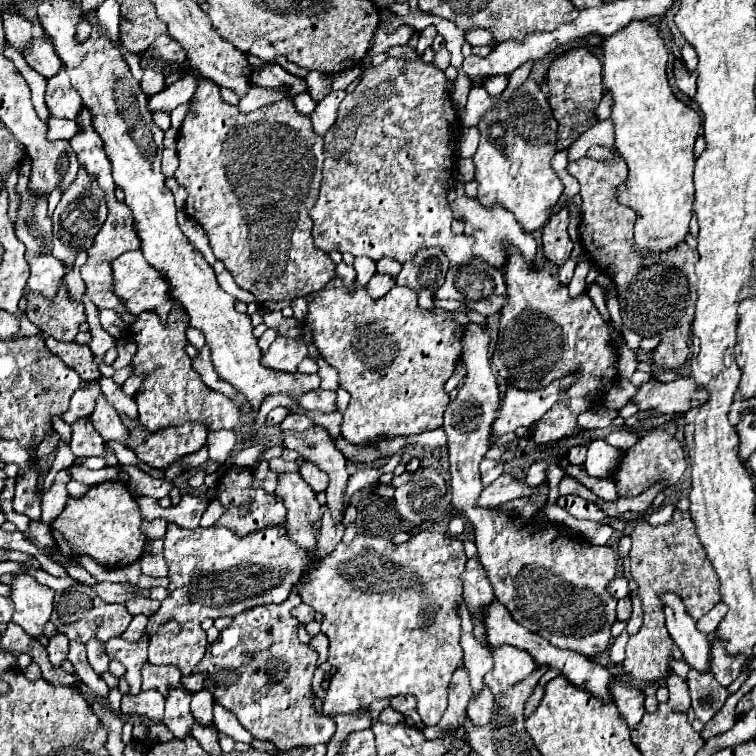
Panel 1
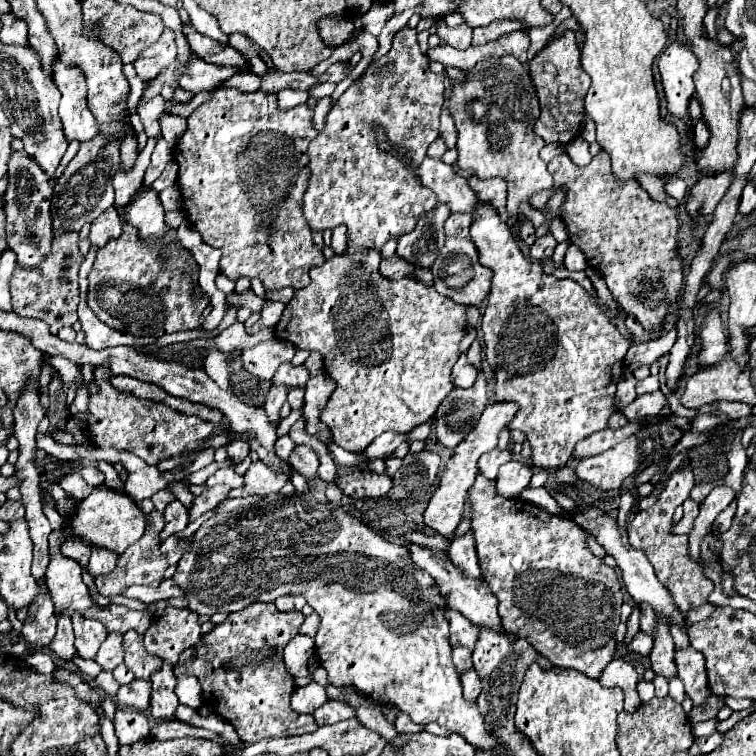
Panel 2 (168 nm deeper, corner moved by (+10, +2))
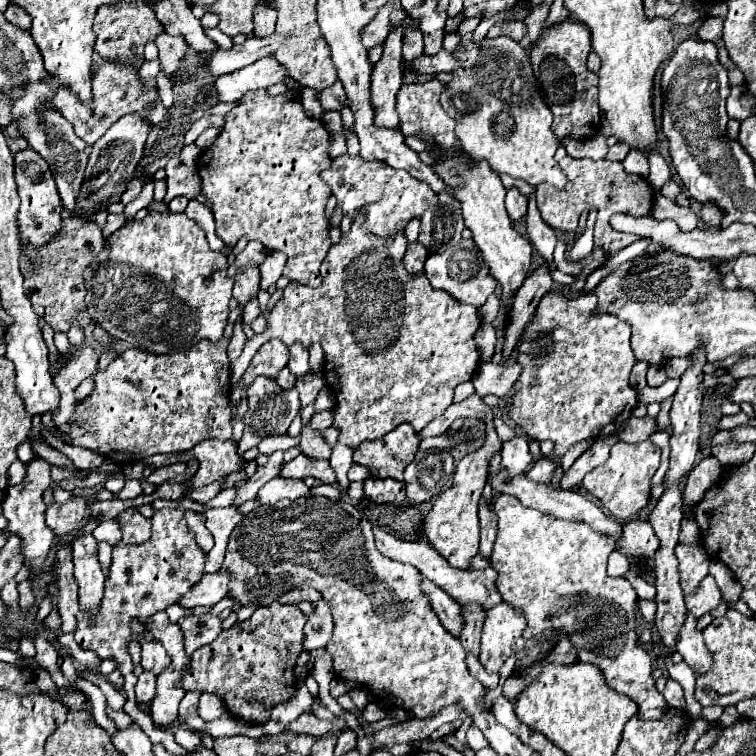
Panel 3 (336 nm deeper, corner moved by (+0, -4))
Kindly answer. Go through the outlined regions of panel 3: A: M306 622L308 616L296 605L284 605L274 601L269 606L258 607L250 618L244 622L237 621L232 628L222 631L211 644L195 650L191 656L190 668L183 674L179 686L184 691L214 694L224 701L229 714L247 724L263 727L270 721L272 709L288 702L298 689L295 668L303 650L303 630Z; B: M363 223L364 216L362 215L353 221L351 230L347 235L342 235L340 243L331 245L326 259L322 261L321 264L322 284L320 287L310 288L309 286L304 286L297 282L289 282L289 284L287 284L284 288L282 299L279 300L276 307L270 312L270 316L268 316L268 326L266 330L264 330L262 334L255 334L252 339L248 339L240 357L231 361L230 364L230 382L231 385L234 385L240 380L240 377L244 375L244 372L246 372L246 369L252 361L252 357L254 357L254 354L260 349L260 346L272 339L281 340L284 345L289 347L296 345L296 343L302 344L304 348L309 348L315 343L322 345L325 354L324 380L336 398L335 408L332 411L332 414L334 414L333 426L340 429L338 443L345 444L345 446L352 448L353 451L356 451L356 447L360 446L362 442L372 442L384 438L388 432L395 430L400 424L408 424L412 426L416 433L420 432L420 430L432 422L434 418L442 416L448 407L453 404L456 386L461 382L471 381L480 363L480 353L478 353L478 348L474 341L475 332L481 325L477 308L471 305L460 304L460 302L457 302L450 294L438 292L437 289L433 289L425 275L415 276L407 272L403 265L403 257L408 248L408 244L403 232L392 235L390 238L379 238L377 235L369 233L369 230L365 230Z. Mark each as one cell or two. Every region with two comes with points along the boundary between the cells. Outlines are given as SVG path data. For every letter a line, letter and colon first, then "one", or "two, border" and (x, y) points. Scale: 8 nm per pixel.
A: one
B: one

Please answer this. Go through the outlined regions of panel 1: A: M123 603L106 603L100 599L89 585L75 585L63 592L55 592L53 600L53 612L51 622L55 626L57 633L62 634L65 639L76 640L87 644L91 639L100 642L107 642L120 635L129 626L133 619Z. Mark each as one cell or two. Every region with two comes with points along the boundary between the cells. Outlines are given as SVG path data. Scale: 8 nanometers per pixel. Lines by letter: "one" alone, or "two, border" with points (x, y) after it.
A: one

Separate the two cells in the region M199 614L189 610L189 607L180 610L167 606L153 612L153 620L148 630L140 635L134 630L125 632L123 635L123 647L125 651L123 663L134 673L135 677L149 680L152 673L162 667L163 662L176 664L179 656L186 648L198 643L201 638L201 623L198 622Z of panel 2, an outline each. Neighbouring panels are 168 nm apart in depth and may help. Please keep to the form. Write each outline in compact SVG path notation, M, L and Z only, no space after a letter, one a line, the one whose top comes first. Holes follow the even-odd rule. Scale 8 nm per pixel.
M167 606L153 612L151 626L143 634L146 652L159 656L163 662L176 664L186 648L198 643L201 638L199 614Z
M134 630L123 635L123 647L125 651L123 663L134 673L135 677L149 680L152 673L162 667L163 660L159 656L146 652L143 635Z

